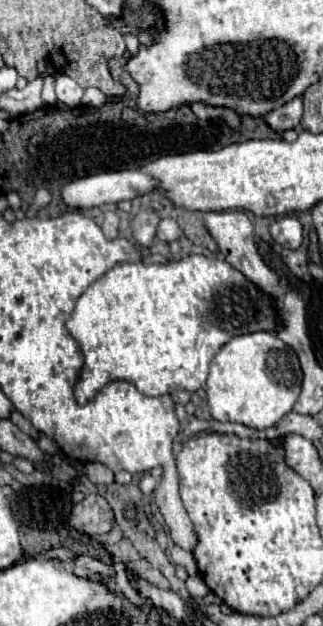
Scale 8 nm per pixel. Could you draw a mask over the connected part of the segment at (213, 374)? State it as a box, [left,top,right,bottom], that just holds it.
[206,332,302,430]

